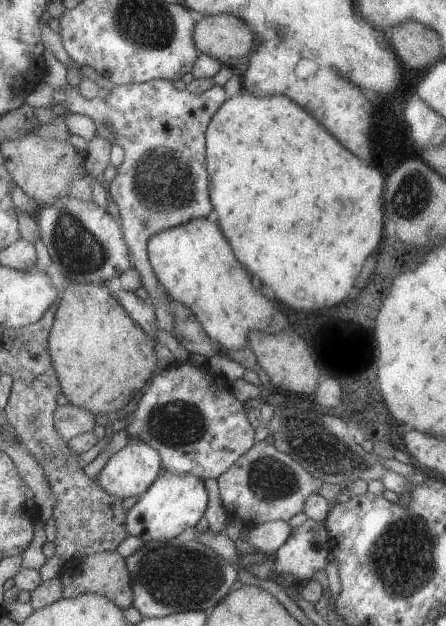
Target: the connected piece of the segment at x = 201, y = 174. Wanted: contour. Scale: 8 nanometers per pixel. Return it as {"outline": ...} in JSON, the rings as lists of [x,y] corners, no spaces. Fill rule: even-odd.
{"outline":[[[167,79],[114,84],[107,99],[96,97],[87,100],[82,97],[78,87],[74,88],[68,83],[65,88],[54,90],[54,105],[67,105],[68,112],[88,115],[101,131],[104,131],[103,126],[109,126],[104,131],[106,139],[112,145],[120,145],[125,151],[125,158],[110,183],[109,195],[118,206],[131,265],[140,272],[143,286],[149,293],[148,302],[160,317],[161,328],[173,333],[175,315],[171,310],[169,295],[151,266],[147,243],[159,231],[181,226],[193,219],[207,218],[212,213],[205,131],[212,116],[229,99],[228,94],[218,84],[197,94]]]}

